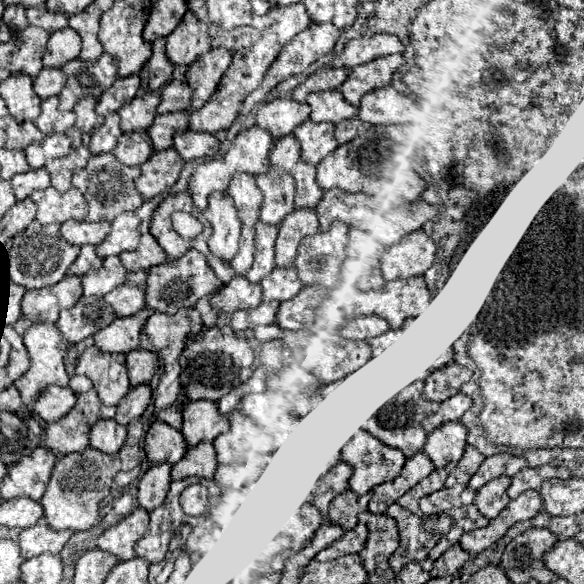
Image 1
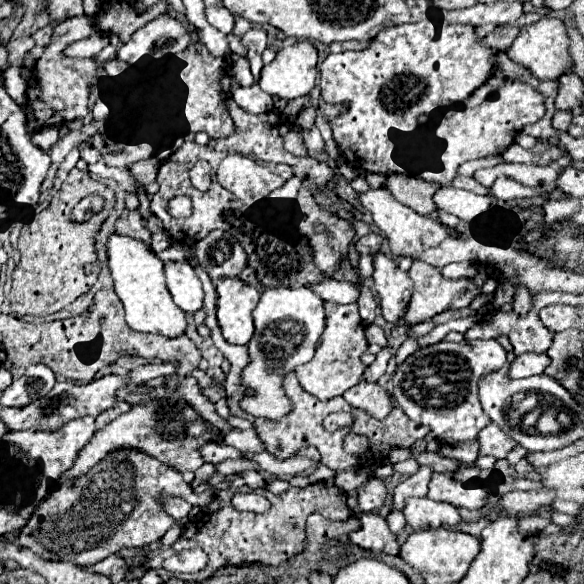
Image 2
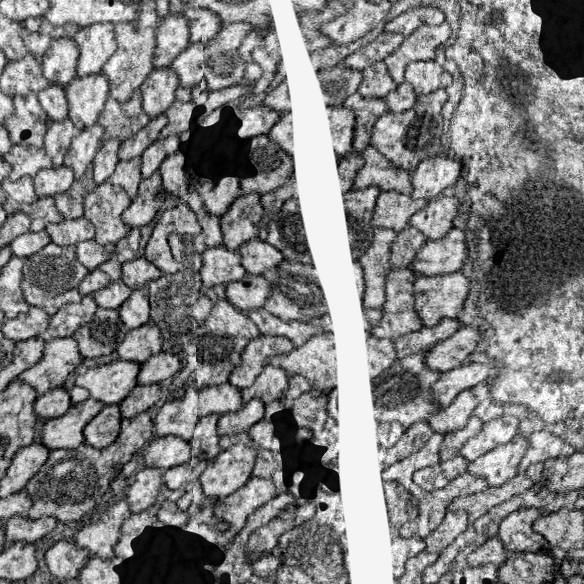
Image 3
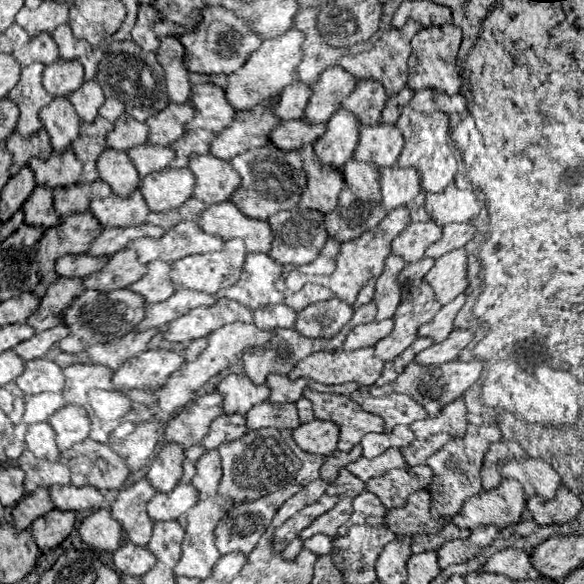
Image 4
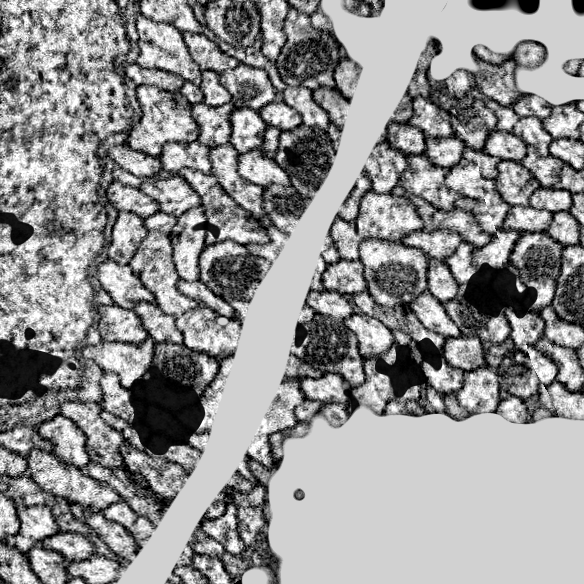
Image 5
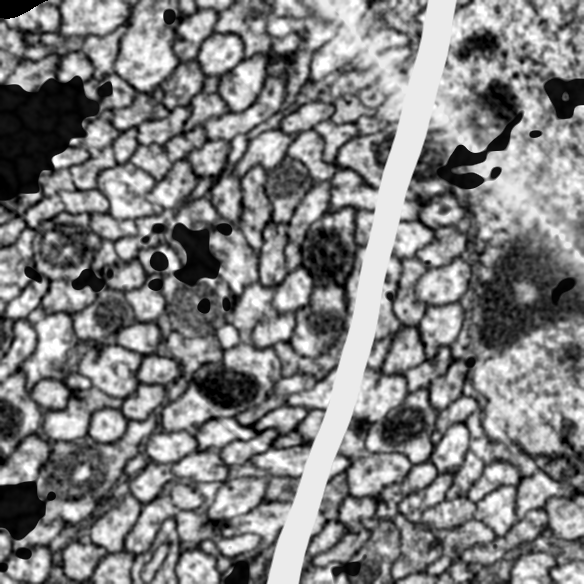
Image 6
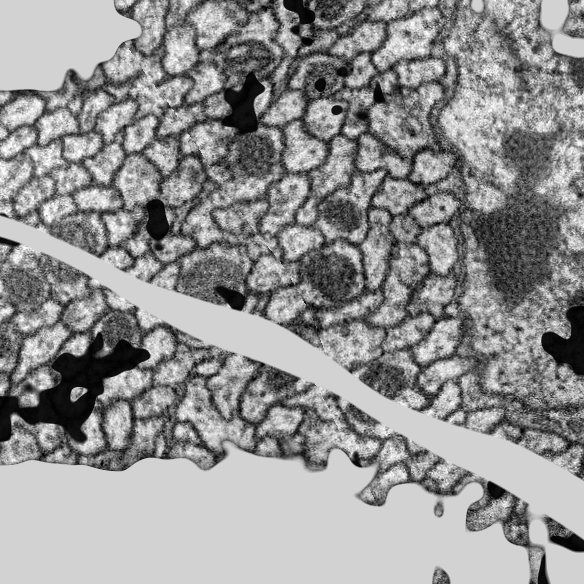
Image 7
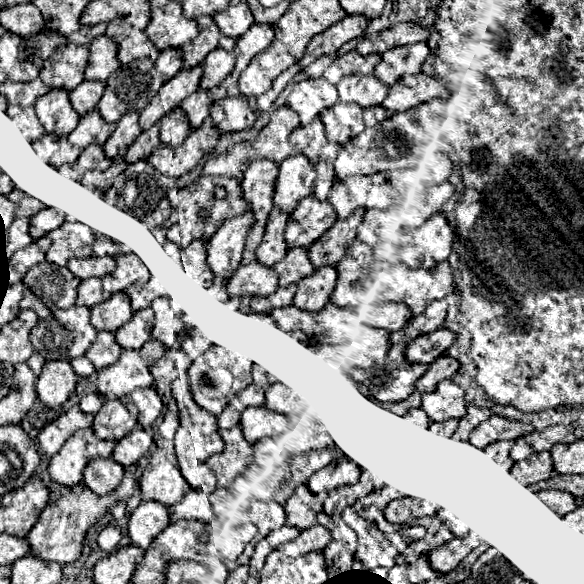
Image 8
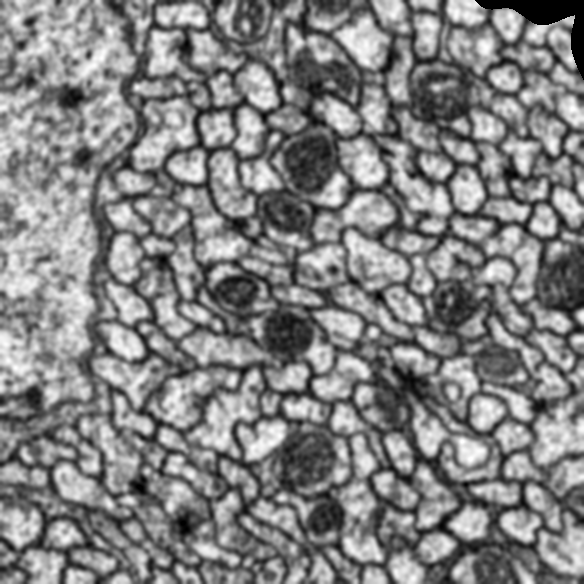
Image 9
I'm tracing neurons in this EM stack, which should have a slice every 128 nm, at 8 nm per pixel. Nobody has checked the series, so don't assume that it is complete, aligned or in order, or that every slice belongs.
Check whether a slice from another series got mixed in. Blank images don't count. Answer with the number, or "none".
2

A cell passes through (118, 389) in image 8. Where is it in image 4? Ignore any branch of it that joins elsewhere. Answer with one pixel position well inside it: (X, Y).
(161, 313)

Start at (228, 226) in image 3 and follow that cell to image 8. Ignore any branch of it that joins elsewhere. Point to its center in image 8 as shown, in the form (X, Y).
(273, 249)

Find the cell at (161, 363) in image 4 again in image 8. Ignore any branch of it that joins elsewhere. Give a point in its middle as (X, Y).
(131, 449)

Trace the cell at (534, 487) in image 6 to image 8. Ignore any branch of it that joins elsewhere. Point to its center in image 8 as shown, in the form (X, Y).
(538, 441)

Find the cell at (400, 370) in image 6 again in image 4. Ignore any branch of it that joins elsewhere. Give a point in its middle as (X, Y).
(415, 309)

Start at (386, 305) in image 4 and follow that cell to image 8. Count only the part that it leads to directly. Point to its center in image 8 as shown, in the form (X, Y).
(351, 291)

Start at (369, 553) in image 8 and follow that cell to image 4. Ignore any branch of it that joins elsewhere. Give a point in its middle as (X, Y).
(369, 510)

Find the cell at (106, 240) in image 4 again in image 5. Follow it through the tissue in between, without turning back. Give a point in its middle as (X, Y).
(455, 220)

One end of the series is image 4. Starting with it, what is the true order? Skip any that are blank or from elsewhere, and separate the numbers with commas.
4, 9, 5, 7, 3, 6, 1, 8

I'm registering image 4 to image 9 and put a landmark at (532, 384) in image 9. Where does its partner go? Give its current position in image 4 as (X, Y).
(10, 392)

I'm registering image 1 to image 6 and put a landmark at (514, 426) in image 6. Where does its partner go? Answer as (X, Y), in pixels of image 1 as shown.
(519, 422)

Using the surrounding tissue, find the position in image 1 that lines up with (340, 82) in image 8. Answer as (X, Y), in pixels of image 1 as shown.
(307, 100)

